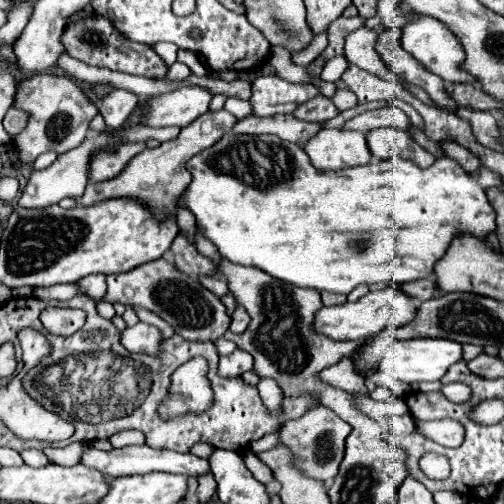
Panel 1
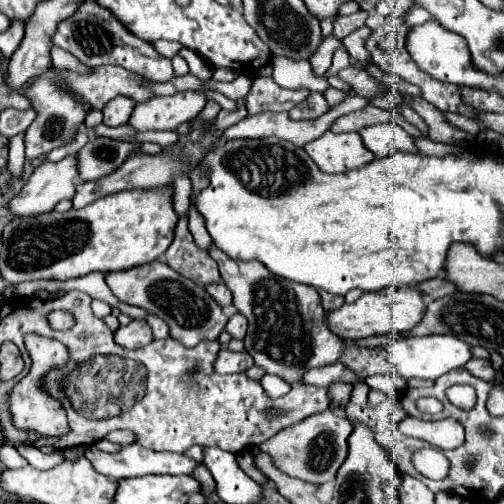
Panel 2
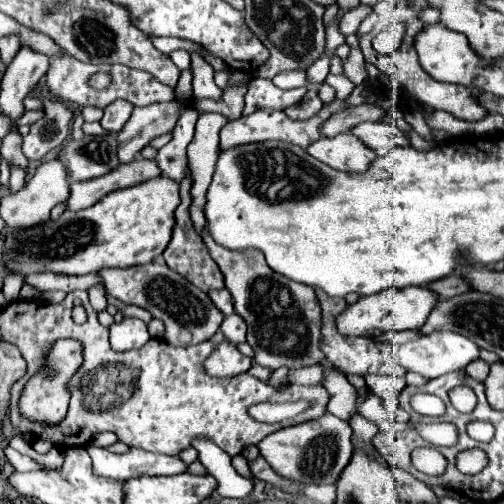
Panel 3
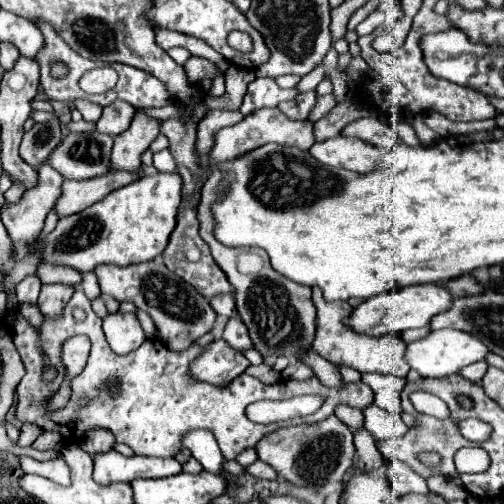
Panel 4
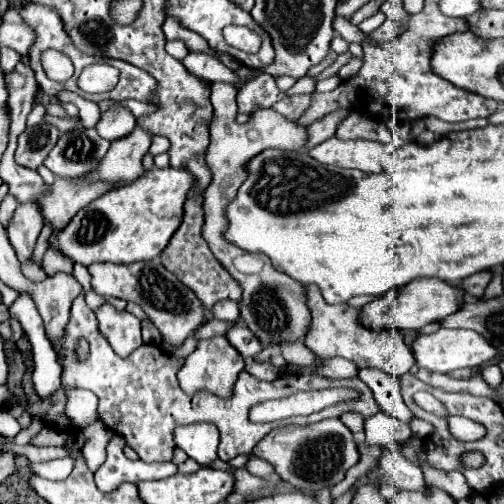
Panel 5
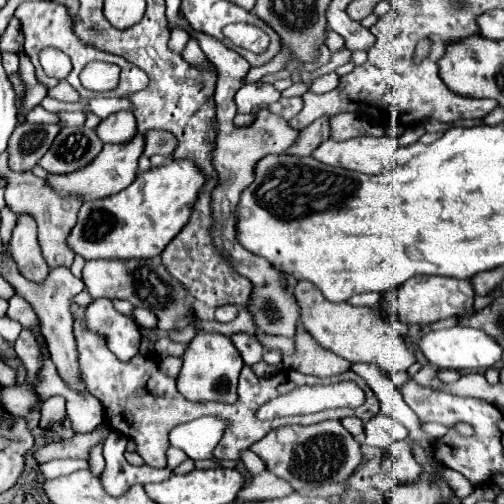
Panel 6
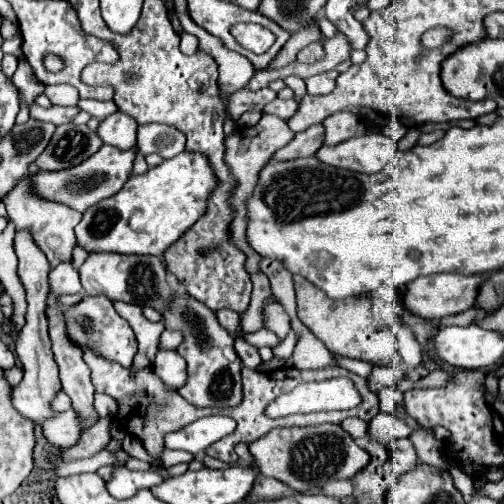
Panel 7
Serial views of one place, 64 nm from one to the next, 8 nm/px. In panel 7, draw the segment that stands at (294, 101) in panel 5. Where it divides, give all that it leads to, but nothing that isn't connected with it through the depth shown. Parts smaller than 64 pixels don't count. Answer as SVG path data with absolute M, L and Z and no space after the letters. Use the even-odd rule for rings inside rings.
M276 98L264 106L264 114L274 114L282 120L292 118L296 110L298 110L298 104L294 100L280 100L280 98Z

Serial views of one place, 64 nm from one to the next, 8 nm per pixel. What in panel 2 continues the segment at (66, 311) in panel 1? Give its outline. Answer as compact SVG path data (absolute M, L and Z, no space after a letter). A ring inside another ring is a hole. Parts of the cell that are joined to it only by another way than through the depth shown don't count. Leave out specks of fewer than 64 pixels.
M52 312L48 316L48 320L50 320L50 326L56 328L56 330L68 330L74 324L72 314L68 314L68 312Z

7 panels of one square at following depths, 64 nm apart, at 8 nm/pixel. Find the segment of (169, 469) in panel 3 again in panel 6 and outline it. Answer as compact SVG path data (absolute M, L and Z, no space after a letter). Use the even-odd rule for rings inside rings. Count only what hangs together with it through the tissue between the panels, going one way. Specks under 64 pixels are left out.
M116 430L110 432L110 436L104 442L104 458L106 458L106 470L100 476L100 482L104 490L110 496L122 496L132 488L132 484L150 484L150 482L162 482L168 480L172 470L168 468L150 468L150 466L130 466L124 458L124 450L120 442L128 442L128 438Z

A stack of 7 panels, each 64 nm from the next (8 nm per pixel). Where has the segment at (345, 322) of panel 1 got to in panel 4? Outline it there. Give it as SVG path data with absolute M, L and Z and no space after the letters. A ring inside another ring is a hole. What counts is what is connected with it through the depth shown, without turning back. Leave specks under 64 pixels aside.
M414 284L412 288L398 288L398 290L368 298L348 316L346 322L352 330L370 332L370 336L382 336L386 332L400 334L408 328L428 326L432 316L438 316L440 312L448 312L448 308L452 306L452 300L454 300L452 294L442 284Z

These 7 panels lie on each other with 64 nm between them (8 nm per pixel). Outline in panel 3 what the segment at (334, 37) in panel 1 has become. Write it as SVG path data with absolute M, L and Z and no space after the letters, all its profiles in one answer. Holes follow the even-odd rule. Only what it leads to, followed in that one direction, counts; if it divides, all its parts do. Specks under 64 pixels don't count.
M360 4L360 6L356 6L354 10L346 12L346 14L342 16L342 22L340 22L342 34L356 34L360 22L362 22L370 12L372 12L372 6L366 6L366 4Z

